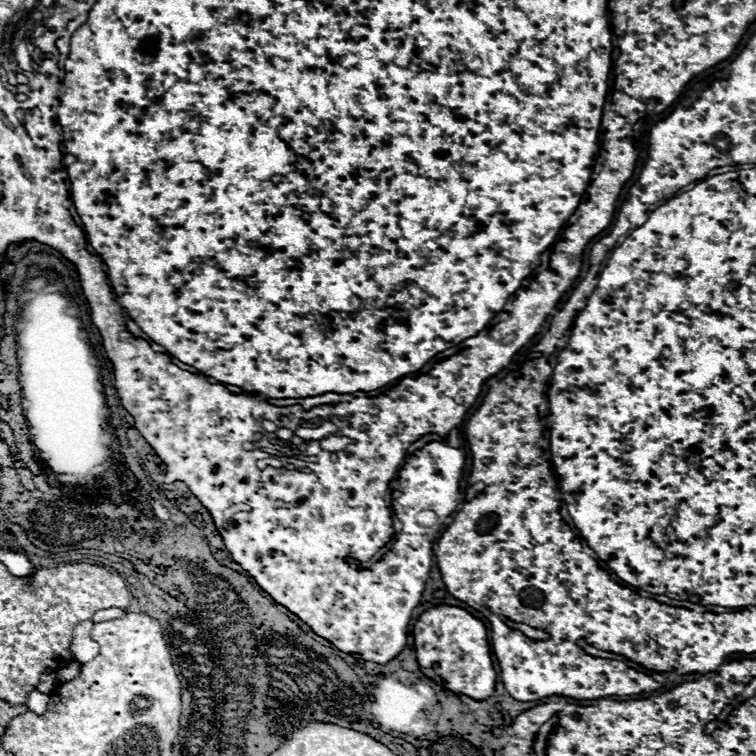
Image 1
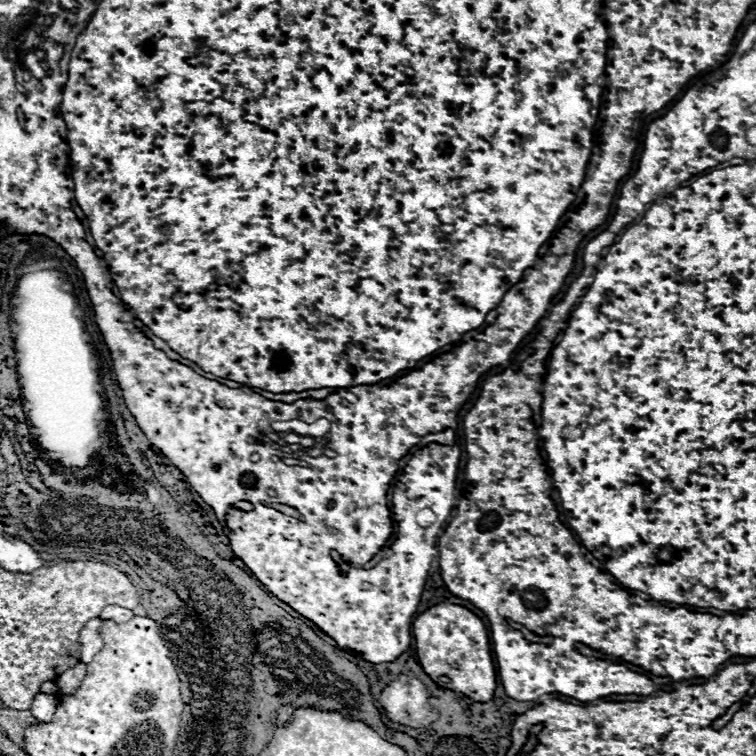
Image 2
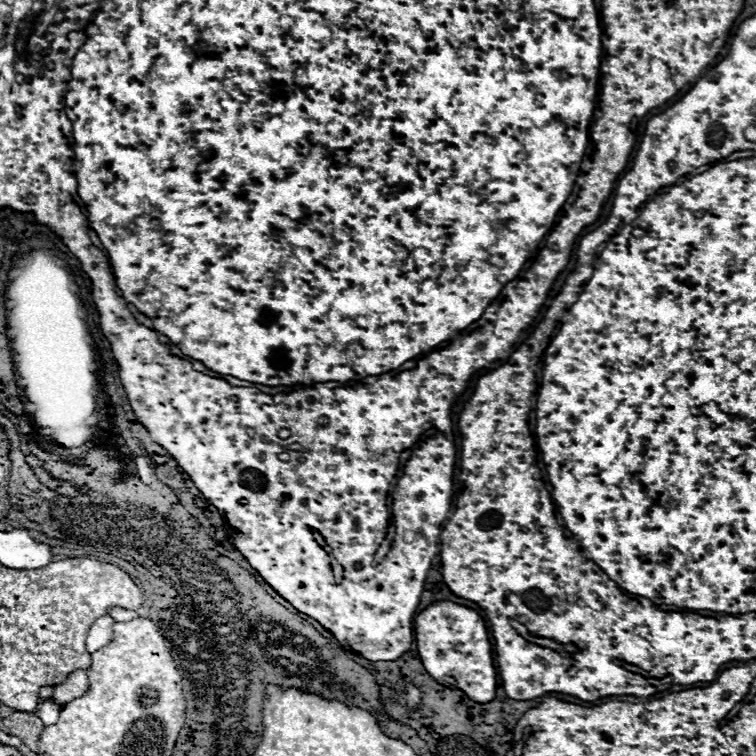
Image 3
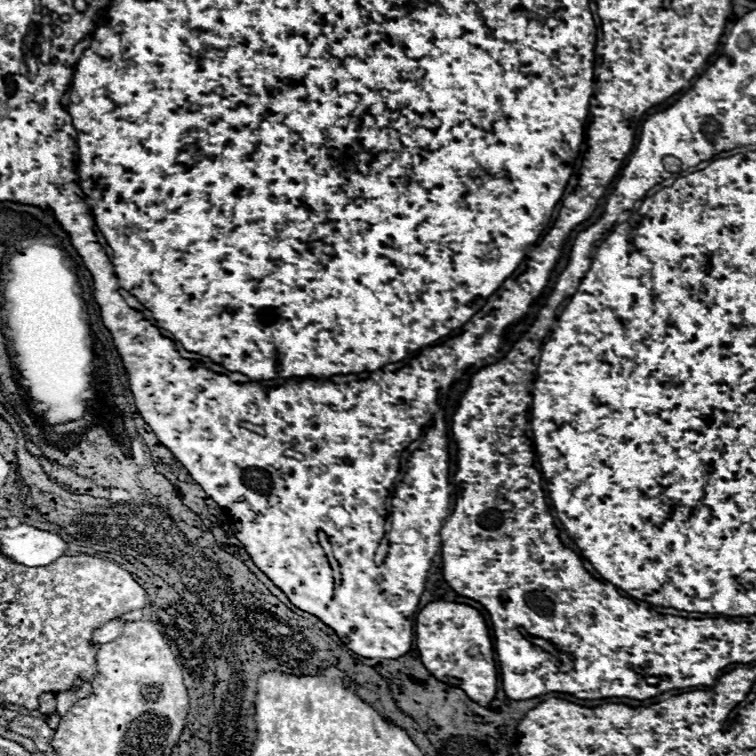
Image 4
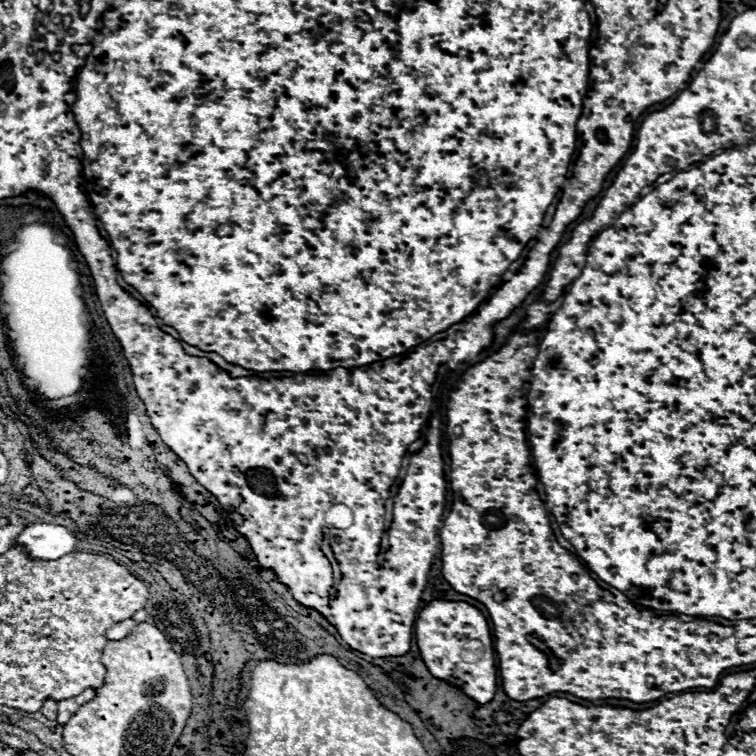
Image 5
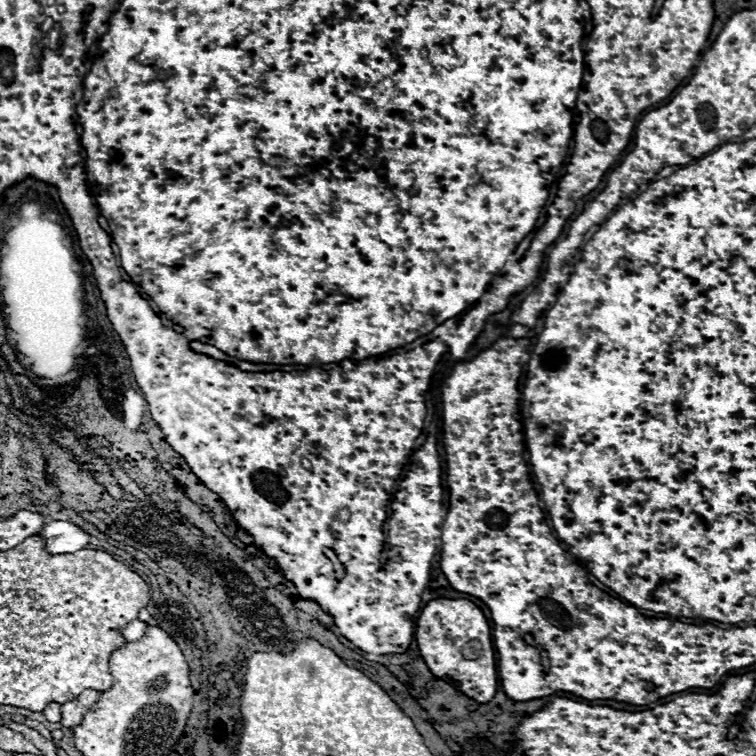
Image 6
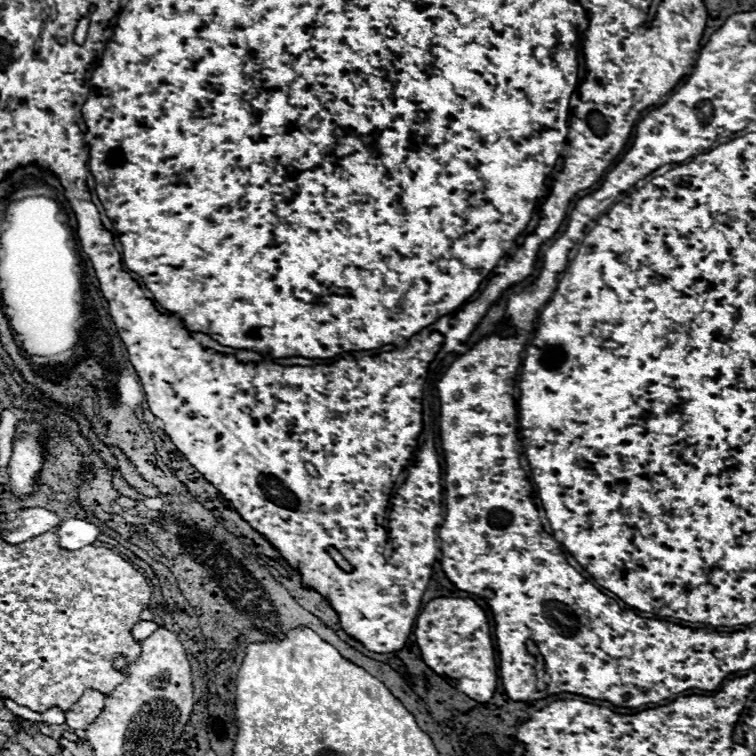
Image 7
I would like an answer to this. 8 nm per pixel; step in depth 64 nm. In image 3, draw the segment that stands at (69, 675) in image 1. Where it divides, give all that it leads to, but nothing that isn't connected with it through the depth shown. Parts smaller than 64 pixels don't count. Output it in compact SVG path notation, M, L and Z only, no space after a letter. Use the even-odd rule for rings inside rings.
M74 672L68 678L68 682L60 684L60 688L54 688L52 698L54 698L54 702L58 706L64 706L74 698L84 696L86 692L88 692L88 676L86 676L86 672Z

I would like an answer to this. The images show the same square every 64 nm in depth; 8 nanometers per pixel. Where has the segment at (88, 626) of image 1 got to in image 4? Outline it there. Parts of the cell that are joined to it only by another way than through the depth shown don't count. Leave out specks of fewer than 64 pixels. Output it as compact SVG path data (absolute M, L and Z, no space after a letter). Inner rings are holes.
M112 620L112 622L106 622L100 630L94 630L94 634L92 634L92 642L104 644L104 642L112 642L112 640L116 640L116 638L122 634L124 624L126 624L126 620Z

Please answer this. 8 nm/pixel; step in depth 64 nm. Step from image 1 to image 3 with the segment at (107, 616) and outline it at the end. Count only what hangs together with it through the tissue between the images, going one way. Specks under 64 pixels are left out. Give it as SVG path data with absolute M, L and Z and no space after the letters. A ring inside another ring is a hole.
M113 607L108 611L109 616L111 616L116 622L127 622L139 617L138 613L134 610L124 610L120 607Z

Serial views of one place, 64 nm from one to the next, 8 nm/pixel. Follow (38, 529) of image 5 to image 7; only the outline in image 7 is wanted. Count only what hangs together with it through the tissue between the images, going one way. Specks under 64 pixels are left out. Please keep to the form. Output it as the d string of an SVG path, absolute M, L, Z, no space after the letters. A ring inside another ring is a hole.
M76 518L66 520L66 524L60 524L54 530L60 532L62 548L82 548L88 544L94 544L98 540L98 536L102 534L102 530L94 522L76 520Z

